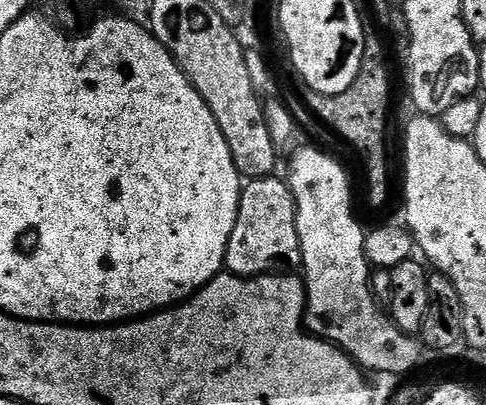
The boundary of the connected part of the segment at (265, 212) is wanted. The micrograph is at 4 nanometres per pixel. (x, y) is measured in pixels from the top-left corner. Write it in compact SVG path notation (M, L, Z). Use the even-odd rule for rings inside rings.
M272 175L267 178L250 180L241 189L239 214L235 218L235 230L231 230L231 238L227 242L227 254L225 255L225 268L232 272L234 276L252 278L254 276L289 274L301 268L297 203L288 183L284 179L277 179L276 175Z

